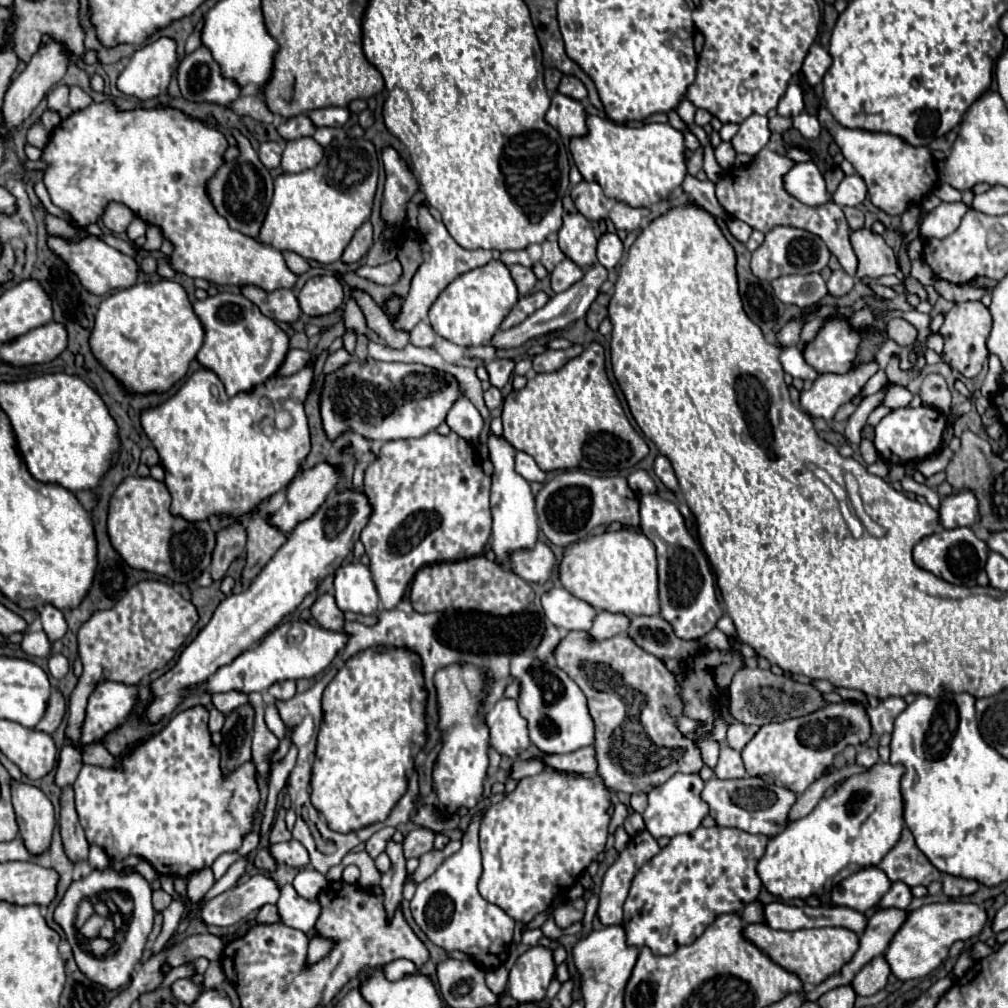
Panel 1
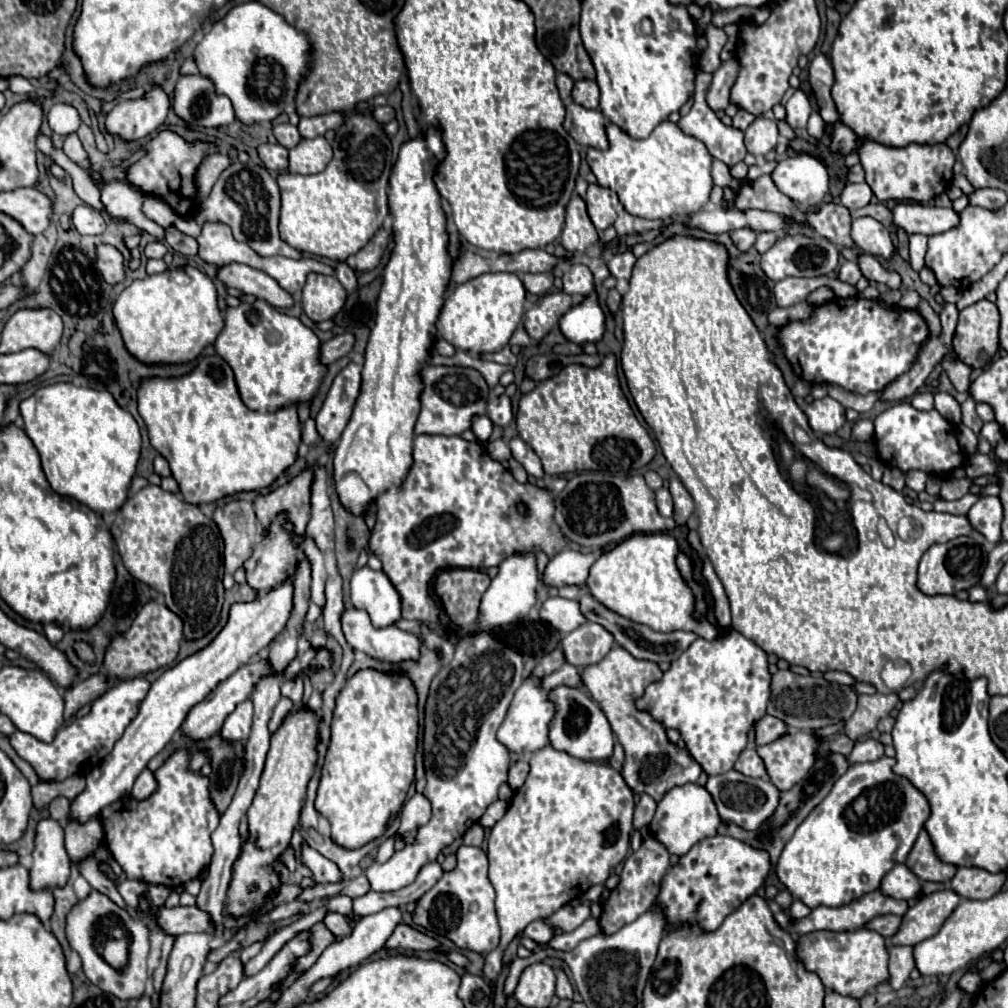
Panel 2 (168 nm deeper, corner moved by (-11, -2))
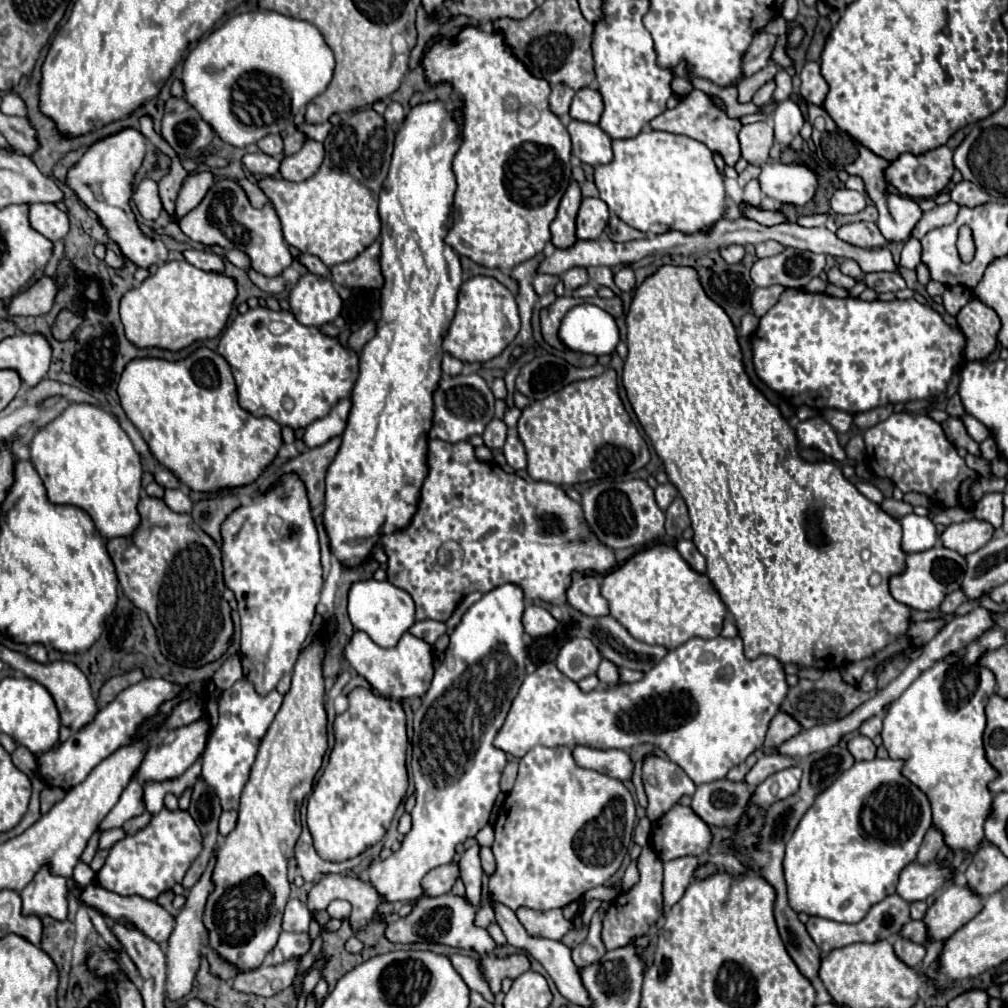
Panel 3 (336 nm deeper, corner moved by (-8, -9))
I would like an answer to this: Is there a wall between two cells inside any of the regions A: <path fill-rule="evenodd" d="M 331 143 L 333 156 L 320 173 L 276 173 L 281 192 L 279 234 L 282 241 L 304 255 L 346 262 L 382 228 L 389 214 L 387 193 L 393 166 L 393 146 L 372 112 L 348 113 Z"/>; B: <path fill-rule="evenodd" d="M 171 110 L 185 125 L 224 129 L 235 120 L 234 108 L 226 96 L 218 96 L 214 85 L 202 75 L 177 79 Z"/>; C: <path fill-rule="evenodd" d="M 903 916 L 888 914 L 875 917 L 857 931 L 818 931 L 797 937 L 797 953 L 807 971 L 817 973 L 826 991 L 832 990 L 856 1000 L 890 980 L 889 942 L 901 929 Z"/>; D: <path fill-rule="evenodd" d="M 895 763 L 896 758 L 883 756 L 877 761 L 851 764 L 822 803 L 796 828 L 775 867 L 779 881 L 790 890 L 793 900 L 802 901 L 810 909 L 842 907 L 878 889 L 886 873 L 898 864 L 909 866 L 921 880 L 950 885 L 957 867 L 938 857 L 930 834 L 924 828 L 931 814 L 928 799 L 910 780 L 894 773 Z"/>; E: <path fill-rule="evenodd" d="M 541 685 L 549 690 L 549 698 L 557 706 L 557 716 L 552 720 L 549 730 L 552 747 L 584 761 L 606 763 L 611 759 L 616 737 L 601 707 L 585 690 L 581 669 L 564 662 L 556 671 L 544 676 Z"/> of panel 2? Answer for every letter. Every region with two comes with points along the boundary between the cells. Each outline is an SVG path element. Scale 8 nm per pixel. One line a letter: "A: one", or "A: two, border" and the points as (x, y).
A: one
B: one
C: two, border (865, 928), (871, 928), (879, 932), (888, 942)
D: two, border (923, 828), (917, 834), (904, 861), (905, 863)
E: two, border (583, 687), (562, 684), (549, 690)

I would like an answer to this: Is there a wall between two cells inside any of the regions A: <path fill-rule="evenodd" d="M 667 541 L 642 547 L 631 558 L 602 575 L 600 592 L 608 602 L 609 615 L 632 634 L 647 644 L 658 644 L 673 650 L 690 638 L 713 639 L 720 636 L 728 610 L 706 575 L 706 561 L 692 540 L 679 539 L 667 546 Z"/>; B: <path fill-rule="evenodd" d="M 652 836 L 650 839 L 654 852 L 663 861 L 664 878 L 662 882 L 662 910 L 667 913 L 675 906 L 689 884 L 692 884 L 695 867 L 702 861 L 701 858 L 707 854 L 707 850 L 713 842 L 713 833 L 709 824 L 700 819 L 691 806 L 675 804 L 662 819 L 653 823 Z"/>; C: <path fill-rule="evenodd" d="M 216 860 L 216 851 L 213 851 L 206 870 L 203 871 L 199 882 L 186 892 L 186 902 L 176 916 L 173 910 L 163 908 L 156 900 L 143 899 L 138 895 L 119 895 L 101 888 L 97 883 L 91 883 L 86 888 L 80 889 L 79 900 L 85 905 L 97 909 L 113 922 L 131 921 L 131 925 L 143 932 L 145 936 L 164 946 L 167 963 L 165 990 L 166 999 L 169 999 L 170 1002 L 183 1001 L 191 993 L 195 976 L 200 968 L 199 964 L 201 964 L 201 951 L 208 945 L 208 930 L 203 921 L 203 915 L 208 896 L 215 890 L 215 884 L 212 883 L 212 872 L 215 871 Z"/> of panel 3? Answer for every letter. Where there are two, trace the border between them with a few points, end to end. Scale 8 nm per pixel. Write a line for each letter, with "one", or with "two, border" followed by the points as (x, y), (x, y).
A: two, border (674, 543), (675, 549), (682, 559), (694, 571), (705, 575)
B: two, border (700, 858), (694, 855), (683, 855), (668, 859), (663, 863)
C: two, border (175, 916), (174, 928), (164, 946)

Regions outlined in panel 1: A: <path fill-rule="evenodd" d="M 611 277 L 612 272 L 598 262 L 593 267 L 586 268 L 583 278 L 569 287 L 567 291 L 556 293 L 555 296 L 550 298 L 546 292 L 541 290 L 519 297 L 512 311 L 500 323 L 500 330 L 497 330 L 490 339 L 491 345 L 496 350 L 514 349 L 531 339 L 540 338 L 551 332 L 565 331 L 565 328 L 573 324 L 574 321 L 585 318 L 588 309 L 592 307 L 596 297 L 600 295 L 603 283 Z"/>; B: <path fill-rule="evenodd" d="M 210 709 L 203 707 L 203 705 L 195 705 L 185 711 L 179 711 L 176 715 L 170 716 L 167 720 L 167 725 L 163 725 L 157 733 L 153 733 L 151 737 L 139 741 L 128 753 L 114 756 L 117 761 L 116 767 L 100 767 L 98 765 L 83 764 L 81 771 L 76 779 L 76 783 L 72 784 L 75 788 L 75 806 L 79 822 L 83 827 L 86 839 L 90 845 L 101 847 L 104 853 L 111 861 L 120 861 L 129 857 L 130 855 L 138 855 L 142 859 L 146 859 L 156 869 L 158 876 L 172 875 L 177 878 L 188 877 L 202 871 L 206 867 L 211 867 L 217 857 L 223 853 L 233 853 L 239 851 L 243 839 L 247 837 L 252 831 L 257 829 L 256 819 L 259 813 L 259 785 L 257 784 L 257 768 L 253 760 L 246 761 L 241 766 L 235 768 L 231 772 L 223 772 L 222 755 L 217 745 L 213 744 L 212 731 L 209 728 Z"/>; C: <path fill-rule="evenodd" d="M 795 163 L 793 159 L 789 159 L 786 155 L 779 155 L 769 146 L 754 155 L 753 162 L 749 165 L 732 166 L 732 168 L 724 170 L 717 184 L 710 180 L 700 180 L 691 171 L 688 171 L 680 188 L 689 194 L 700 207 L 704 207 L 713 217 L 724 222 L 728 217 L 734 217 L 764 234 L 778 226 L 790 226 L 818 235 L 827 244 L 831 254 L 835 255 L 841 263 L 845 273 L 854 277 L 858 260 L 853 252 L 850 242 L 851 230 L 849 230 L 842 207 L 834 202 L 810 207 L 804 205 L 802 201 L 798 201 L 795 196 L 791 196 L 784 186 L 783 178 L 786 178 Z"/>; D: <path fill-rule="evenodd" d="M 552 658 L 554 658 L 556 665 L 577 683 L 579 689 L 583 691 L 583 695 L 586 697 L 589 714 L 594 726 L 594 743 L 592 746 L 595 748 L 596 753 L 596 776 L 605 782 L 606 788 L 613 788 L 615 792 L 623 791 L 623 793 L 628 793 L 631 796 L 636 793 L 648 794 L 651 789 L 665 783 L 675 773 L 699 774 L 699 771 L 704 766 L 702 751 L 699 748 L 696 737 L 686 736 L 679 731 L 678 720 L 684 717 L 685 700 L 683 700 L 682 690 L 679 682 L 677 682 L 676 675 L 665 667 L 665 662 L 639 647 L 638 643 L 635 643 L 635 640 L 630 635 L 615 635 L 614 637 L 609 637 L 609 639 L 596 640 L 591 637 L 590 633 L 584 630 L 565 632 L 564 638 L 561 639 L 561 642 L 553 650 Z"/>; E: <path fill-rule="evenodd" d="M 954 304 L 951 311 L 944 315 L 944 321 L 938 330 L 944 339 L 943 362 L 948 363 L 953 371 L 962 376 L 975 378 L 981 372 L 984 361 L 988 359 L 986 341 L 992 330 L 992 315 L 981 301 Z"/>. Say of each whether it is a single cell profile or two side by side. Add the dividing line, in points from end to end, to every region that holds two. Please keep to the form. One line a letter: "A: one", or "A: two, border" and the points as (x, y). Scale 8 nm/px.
A: two, border (549, 298), (542, 306), (517, 324), (500, 330)
B: one
C: two, border (716, 184), (716, 199), (730, 216)
D: one
E: one

